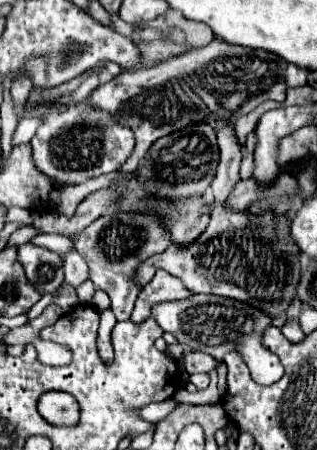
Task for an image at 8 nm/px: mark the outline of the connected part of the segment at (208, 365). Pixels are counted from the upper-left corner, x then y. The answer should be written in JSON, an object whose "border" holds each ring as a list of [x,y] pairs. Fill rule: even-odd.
{"border":[[[184,351],[182,363],[184,363],[184,369],[186,369],[188,373],[214,371],[214,369],[218,367],[218,363],[216,363],[210,355],[204,355],[204,353],[200,353],[200,351]]]}

